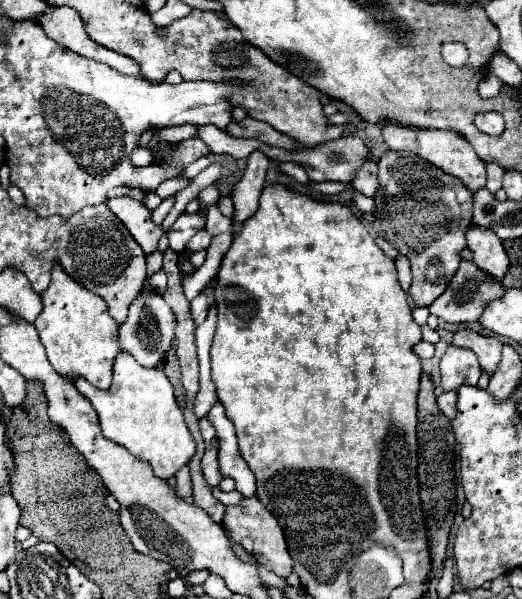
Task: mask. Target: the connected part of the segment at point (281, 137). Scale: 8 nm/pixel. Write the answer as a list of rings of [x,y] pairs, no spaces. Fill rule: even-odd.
[[[245,118],[245,122],[241,122],[241,124],[231,122],[227,132],[231,136],[237,136],[237,138],[257,138],[257,140],[269,144],[269,146],[279,146],[279,148],[287,148],[287,150],[297,148],[297,140],[293,140],[287,134],[277,132],[267,122],[259,122],[259,120],[253,120],[253,118]]]

